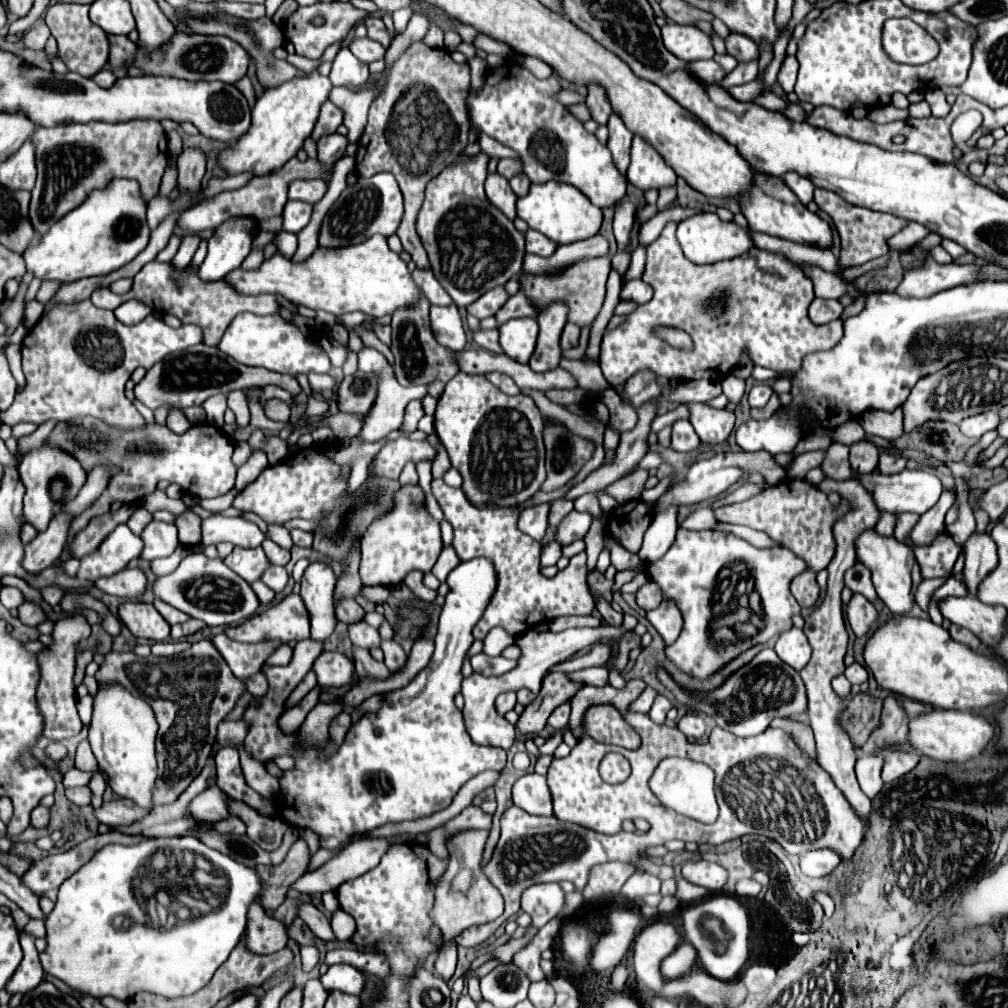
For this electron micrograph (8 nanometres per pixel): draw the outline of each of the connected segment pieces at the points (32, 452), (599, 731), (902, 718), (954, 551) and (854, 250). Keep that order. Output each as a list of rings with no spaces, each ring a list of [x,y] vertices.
[[[48,443],[28,449],[22,455],[22,461],[18,465],[18,473],[20,473],[20,479],[26,487],[24,517],[38,531],[44,531],[48,527],[50,519],[60,511],[62,503],[76,497],[80,487],[86,483],[86,471],[82,469],[80,461],[76,461],[76,457],[72,457],[72,453],[64,453],[64,449],[60,449],[56,445],[48,445]]]
[[[592,705],[582,725],[570,729],[574,737],[592,737],[600,743],[610,743],[626,749],[638,749],[640,747],[640,735],[622,719],[620,711],[614,705]]]
[[[888,695],[884,699],[884,713],[882,713],[882,725],[870,735],[870,739],[862,745],[862,753],[874,753],[880,751],[884,743],[900,743],[908,737],[908,723],[910,715],[904,711],[902,703]]]
[[[944,533],[932,545],[914,549],[914,555],[916,561],[920,563],[924,579],[936,579],[936,577],[948,579],[956,563],[956,557],[960,555],[960,547],[952,541],[948,533]]]
[[[816,187],[814,189],[814,201],[822,211],[826,211],[832,217],[832,221],[834,221],[834,225],[836,225],[840,237],[842,237],[842,251],[840,251],[840,259],[838,259],[840,267],[864,265],[870,259],[886,255],[886,251],[888,251],[886,239],[896,235],[898,231],[902,231],[908,225],[906,219],[900,219],[900,217],[894,217],[894,215],[882,215],[882,213],[876,213],[876,211],[868,211],[864,207],[850,205],[840,195],[836,195],[828,189]]]

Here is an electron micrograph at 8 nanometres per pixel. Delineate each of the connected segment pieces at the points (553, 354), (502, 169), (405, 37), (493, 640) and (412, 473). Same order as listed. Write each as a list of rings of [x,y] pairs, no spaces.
[[[564,301],[550,303],[544,311],[538,313],[536,321],[540,325],[538,343],[534,355],[530,357],[532,369],[556,369],[562,357],[560,349],[560,333],[568,321],[568,305]]]
[[[500,159],[500,161],[498,161],[498,173],[500,173],[502,177],[510,179],[512,175],[520,173],[520,165],[518,165],[516,159]]]
[[[412,15],[412,19],[410,19],[410,29],[406,29],[400,37],[396,37],[396,41],[392,41],[392,45],[388,47],[388,51],[386,51],[386,65],[390,65],[390,63],[398,57],[398,53],[400,53],[406,45],[410,45],[412,39],[422,39],[424,33],[428,31],[428,25],[430,25],[430,21],[428,21],[426,17],[422,17],[422,15]]]
[[[492,629],[492,633],[488,633],[486,635],[486,639],[484,639],[484,653],[488,655],[488,657],[498,657],[498,655],[502,655],[502,651],[508,647],[508,645],[512,645],[514,643],[514,639],[512,637],[508,637],[506,633],[504,633],[504,629]]]
[[[410,463],[410,465],[406,465],[398,481],[400,481],[400,485],[402,485],[402,487],[406,487],[406,485],[416,485],[416,483],[418,483],[418,475],[416,475],[416,465],[412,465],[412,463]]]

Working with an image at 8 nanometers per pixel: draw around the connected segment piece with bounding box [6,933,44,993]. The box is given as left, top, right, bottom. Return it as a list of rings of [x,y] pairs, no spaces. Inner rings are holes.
[[[22,933],[20,935],[20,945],[22,945],[22,951],[24,951],[24,959],[18,965],[16,973],[12,975],[10,983],[6,985],[6,989],[10,993],[32,991],[44,977],[44,971],[42,971],[42,965],[40,965],[34,941],[36,941],[36,937],[30,935],[30,933]]]

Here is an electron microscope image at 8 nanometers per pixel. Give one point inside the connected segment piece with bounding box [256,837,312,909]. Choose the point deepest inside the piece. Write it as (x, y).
(276, 878)

